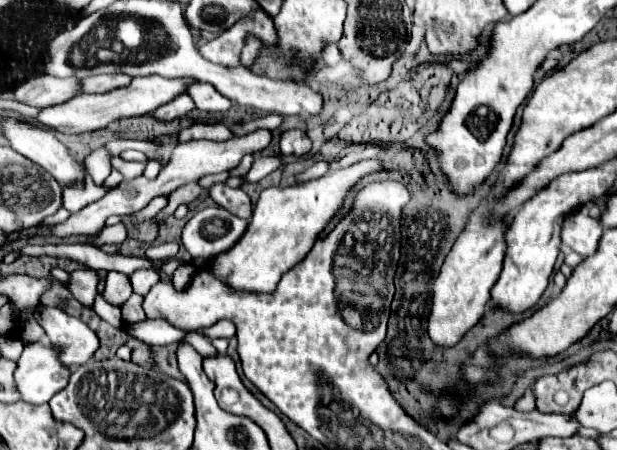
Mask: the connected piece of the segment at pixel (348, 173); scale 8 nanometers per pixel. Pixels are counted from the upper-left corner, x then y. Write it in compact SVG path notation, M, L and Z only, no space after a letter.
M369 159L349 165L345 169L333 169L331 173L319 179L295 183L289 187L263 189L241 241L237 241L233 249L213 259L195 259L195 267L203 269L209 265L211 273L227 281L233 289L271 293L271 289L277 287L281 275L305 259L305 255L311 251L321 231L343 207L351 187L355 187L363 177L383 171L391 169L385 169L383 163L377 159Z

